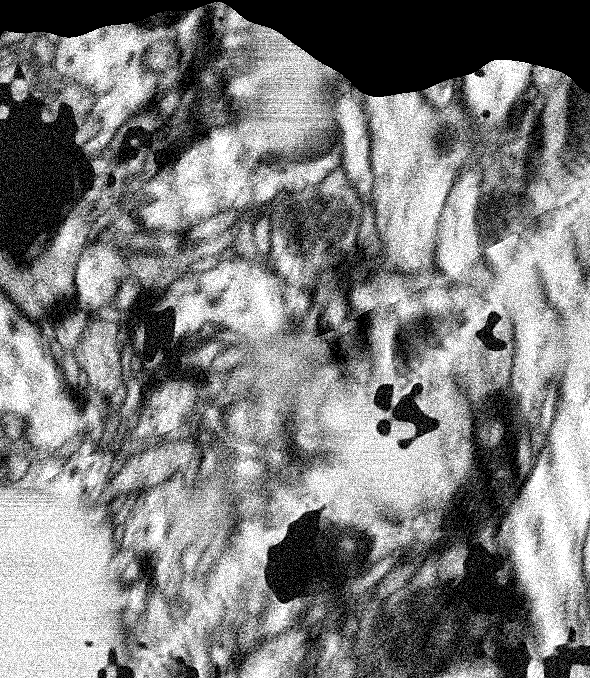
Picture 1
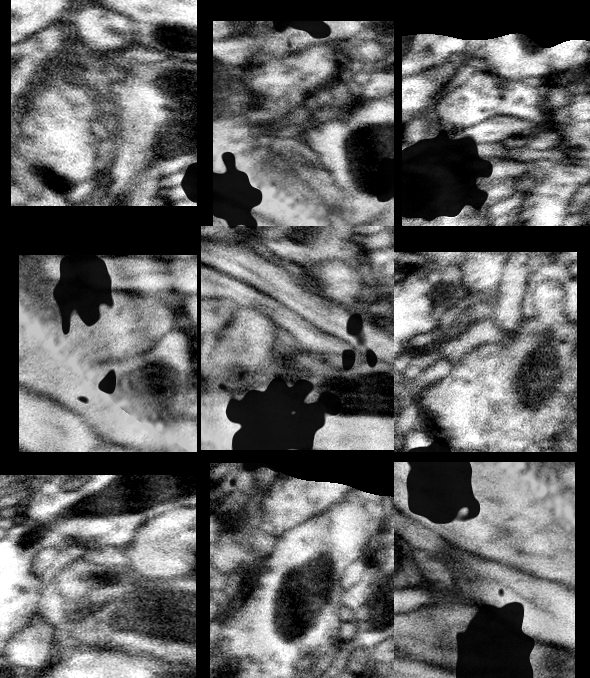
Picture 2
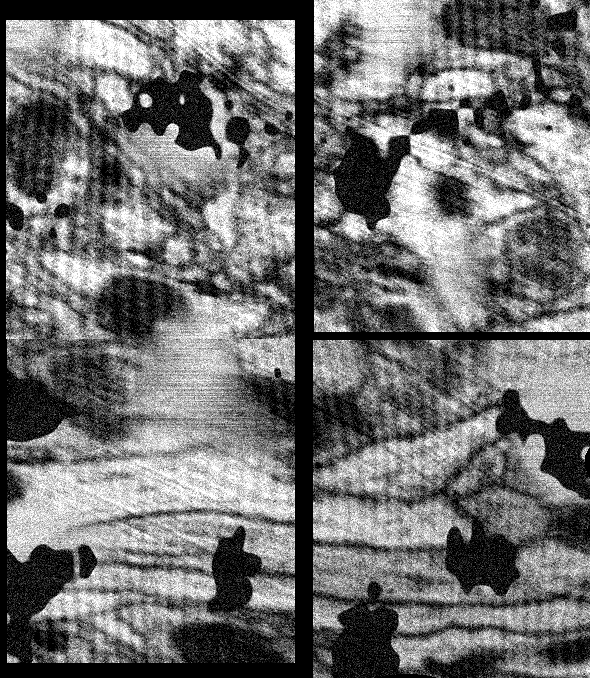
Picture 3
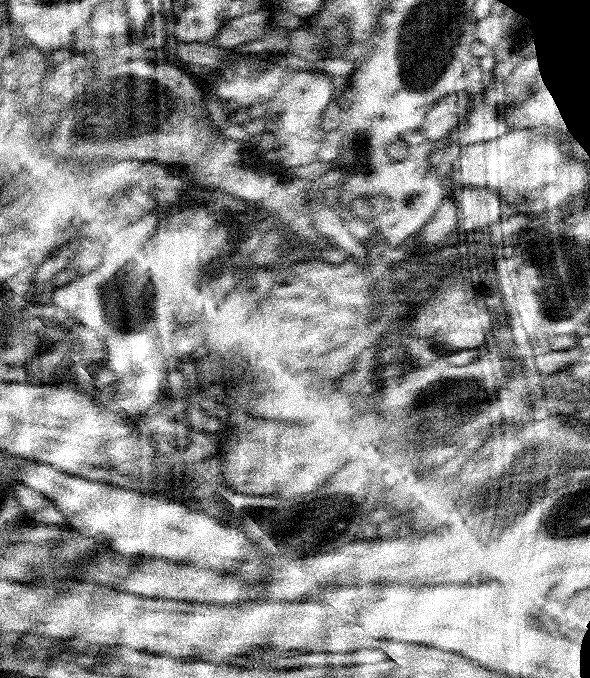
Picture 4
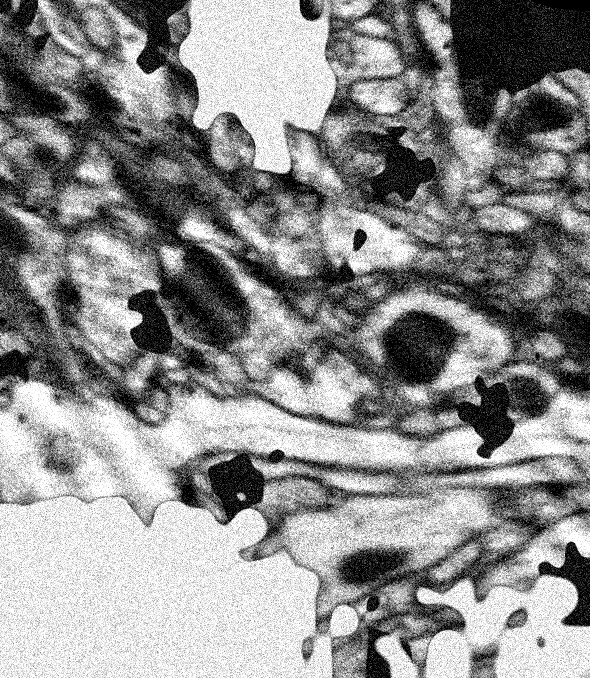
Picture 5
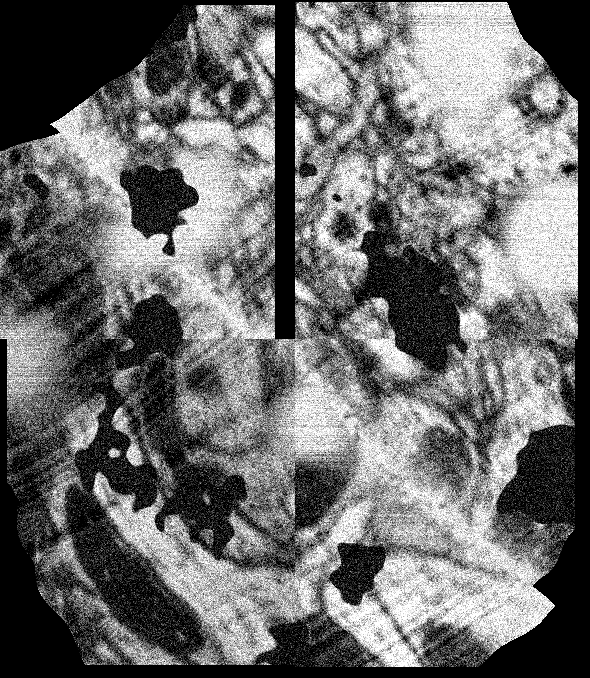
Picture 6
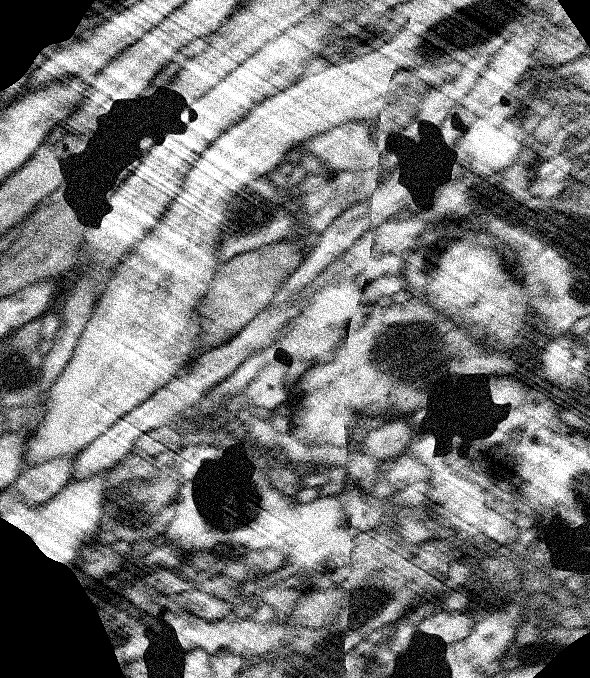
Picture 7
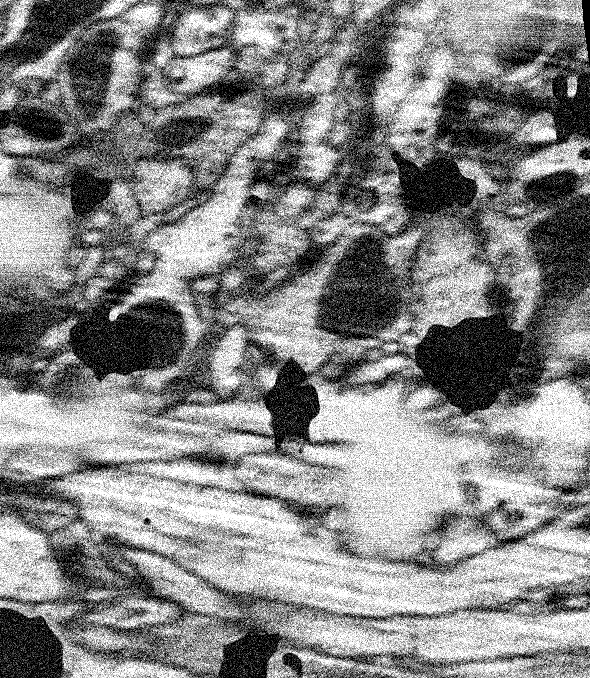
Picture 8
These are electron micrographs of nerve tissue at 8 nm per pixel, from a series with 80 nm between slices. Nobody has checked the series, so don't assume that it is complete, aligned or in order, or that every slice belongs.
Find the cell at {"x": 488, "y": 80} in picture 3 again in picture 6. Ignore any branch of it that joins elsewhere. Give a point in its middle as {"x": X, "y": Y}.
{"x": 499, "y": 280}

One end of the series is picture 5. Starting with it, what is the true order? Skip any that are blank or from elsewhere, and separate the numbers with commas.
5, 8, 7, 2, 4, 3, 1, 6

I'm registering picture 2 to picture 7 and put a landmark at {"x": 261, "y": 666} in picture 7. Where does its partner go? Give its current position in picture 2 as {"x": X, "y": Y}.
{"x": 104, "y": 636}

